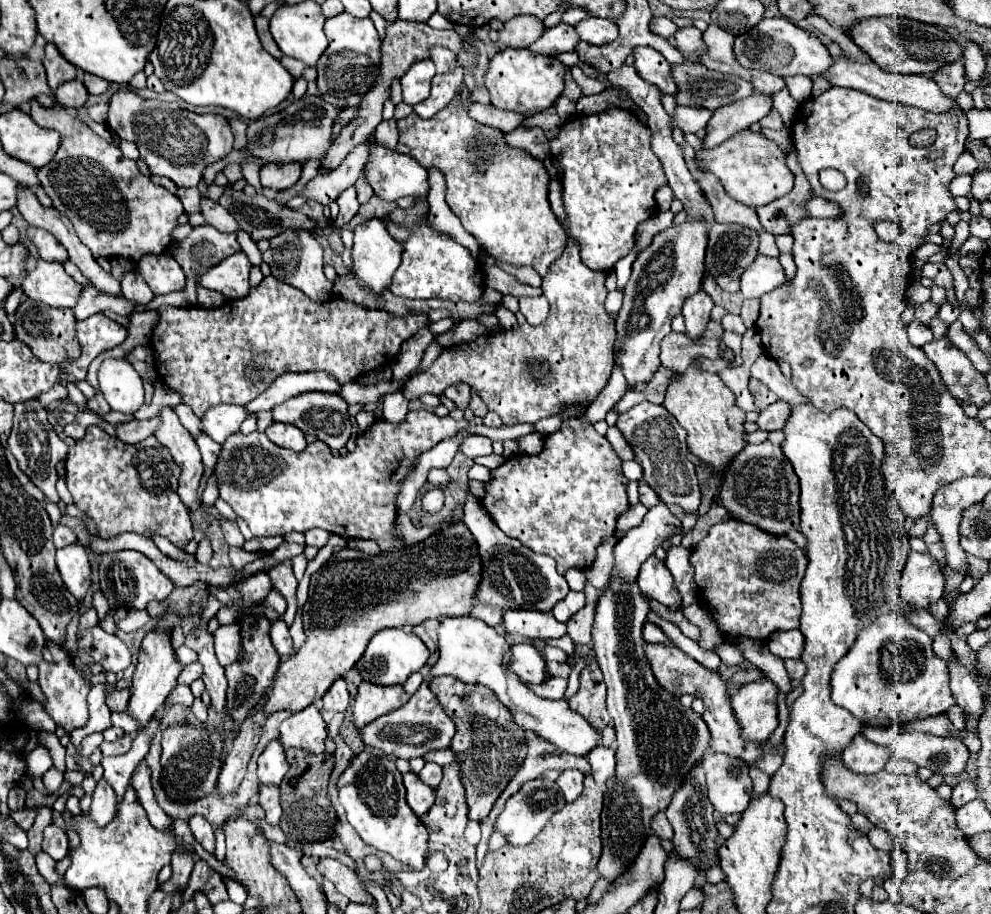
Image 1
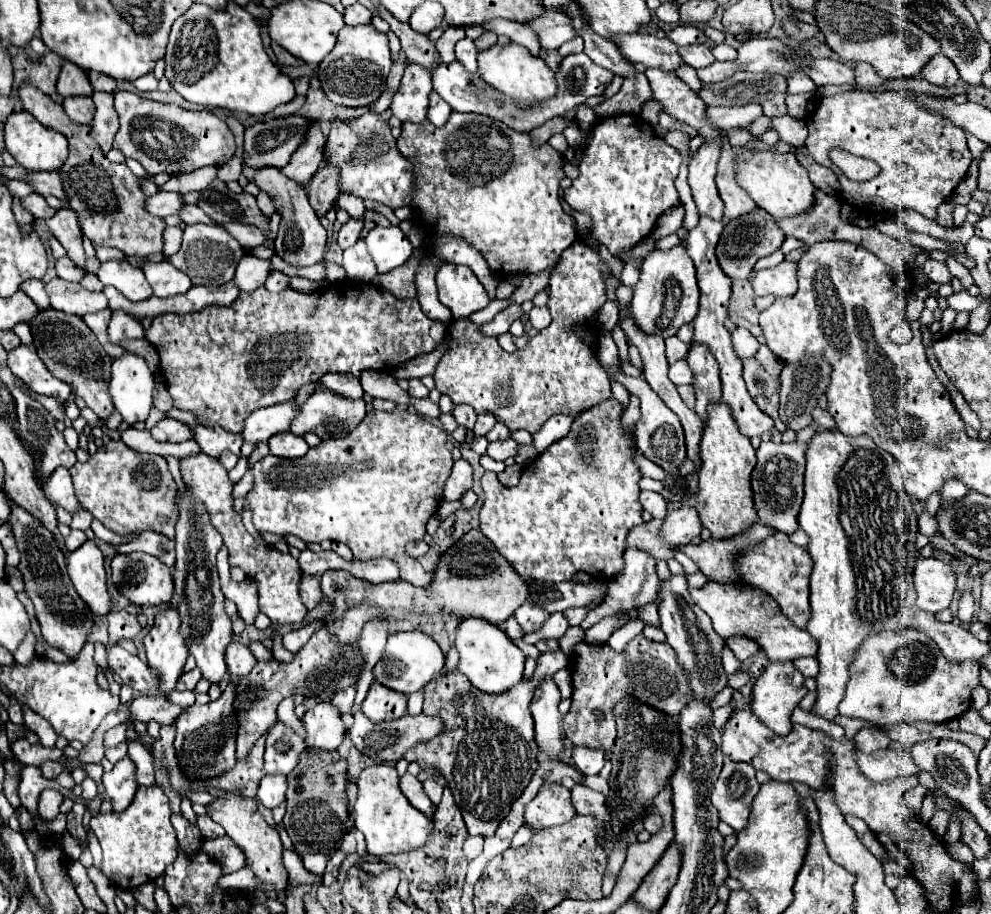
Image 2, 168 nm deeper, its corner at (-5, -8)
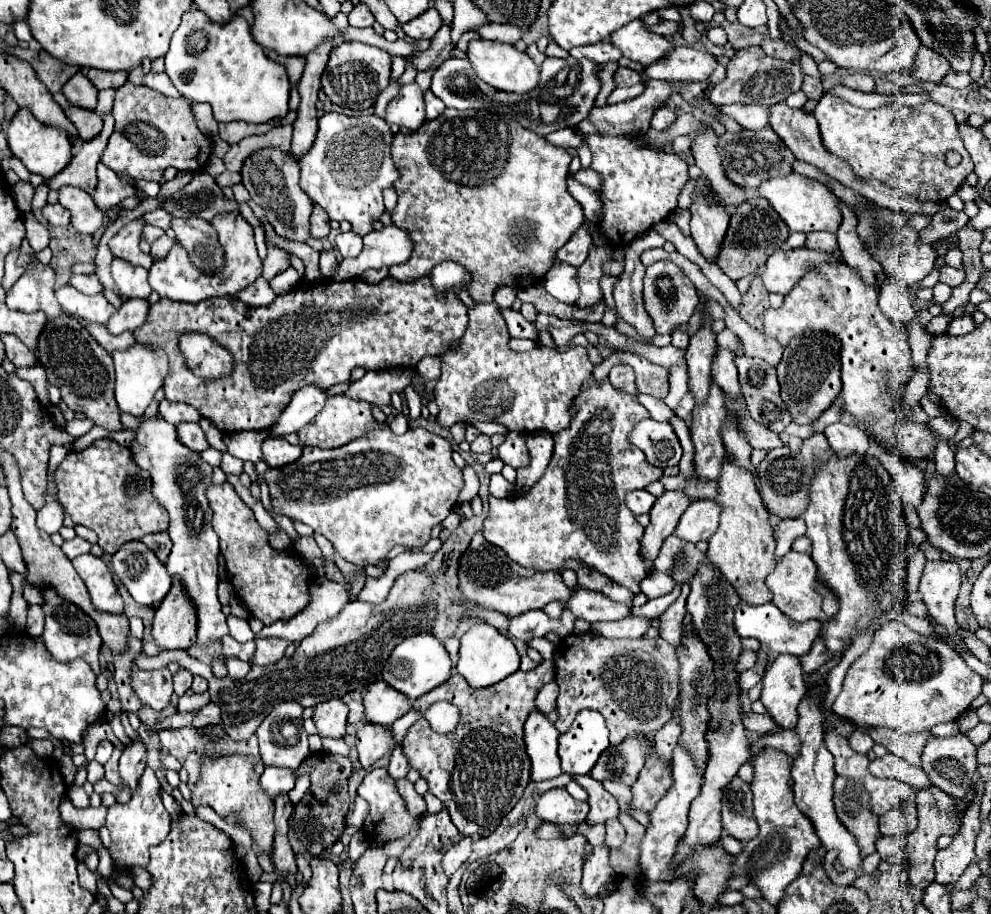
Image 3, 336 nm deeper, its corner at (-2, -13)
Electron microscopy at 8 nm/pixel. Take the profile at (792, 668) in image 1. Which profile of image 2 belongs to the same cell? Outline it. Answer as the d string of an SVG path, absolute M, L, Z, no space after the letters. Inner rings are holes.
M800 658L794 662L796 670L802 672L804 678L816 678L818 674L818 660L816 658Z

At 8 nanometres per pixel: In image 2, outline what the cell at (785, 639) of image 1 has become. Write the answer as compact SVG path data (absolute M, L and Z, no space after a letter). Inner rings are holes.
M706 582L704 588L692 590L690 594L694 602L712 618L714 630L722 638L730 636L746 636L754 640L770 658L770 662L786 662L786 660L798 660L798 658L808 658L816 656L818 644L806 630L800 630L788 622L788 618L780 612L778 604L766 596L766 592L748 588L746 584L720 584L720 582Z

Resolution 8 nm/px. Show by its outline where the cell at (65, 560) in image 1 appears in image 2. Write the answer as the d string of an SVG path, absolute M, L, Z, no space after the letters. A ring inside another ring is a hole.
M86 540L82 548L70 552L66 562L68 574L80 598L90 606L94 614L108 614L110 596L106 586L104 556L94 544L94 540Z

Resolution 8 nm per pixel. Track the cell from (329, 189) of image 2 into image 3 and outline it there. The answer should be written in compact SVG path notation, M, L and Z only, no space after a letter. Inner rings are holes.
M317 205L313 207L309 223L311 223L311 237L313 239L323 239L329 235L329 217L321 207L317 207Z

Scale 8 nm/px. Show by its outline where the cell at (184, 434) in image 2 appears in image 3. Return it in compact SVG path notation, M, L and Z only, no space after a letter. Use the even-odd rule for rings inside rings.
M179 423L177 425L177 433L183 445L187 445L193 451L205 451L209 447L203 429L199 427L199 423Z

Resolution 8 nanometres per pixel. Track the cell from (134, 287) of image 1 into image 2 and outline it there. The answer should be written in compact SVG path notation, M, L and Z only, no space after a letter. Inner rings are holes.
M116 260L104 262L98 270L98 278L104 286L114 286L132 302L140 302L152 296L150 284L144 278L142 270L128 262L116 262Z

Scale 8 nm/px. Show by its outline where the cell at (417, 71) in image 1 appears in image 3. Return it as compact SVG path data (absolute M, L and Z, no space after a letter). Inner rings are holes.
M417 83L403 85L399 91L399 97L393 99L385 109L385 121L395 123L399 127L419 129L425 121L425 103L423 103L423 91L417 87Z

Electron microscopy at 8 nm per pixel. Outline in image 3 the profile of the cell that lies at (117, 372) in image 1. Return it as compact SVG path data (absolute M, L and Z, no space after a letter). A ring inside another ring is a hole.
M135 343L135 347L131 347L127 351L115 351L113 361L115 361L115 373L117 373L117 383L115 383L117 405L123 413L141 417L145 413L145 409L149 407L149 403L153 401L157 389L163 387L163 379L169 371L167 355L155 345Z

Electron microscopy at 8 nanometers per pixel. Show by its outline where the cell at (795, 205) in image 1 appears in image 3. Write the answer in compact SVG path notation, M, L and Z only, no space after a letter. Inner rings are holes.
M943 207L939 211L939 215L935 215L929 223L929 227L925 227L921 231L921 243L933 243L939 239L949 237L951 233L959 231L961 227L965 227L969 223L969 217L965 211L955 211L951 207Z

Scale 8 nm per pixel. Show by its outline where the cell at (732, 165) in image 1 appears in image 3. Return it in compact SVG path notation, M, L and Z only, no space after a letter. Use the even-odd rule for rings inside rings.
M799 173L763 181L759 185L759 195L769 199L769 203L783 217L783 221L789 225L791 231L799 231L799 233L831 231L831 233L835 233L843 221L843 215L839 209L839 203L841 203L839 197L831 189L827 189L823 183L819 183L815 179L807 179Z

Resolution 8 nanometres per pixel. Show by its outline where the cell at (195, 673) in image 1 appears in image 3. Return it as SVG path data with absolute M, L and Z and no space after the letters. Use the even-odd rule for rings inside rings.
M181 669L177 673L173 673L173 685L175 685L175 695L183 697L187 693L187 689L191 687L191 679L193 675L187 669Z

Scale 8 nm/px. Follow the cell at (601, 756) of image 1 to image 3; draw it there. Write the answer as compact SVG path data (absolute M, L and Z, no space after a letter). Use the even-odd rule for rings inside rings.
M581 711L569 731L559 737L561 769L569 775L587 775L609 745L605 719L597 711Z

